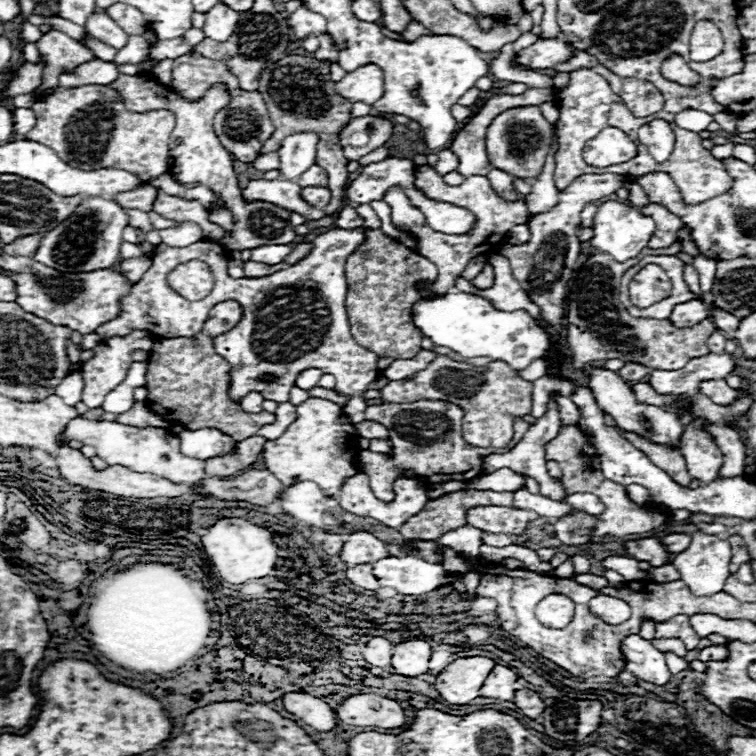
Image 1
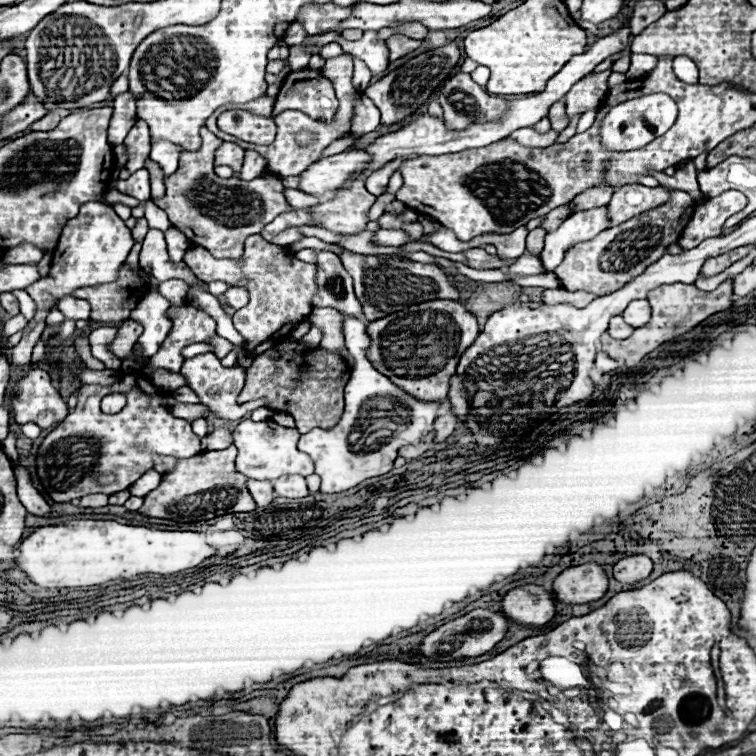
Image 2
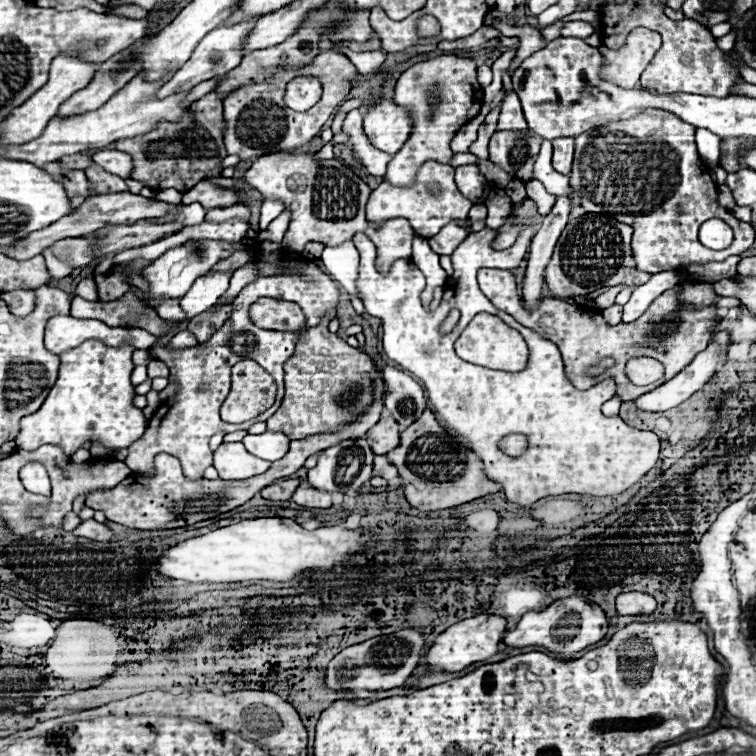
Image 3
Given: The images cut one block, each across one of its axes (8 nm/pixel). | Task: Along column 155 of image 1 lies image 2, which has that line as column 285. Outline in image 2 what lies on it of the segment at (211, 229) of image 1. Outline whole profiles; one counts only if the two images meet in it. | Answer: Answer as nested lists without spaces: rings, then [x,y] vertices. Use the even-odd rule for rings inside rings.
[[[206,126],[200,128],[200,136],[202,146],[198,150],[180,152],[180,166],[170,178],[164,178],[166,196],[156,200],[156,204],[168,214],[174,228],[184,232],[194,244],[208,248],[214,258],[240,258],[244,240],[250,234],[258,234],[278,214],[292,208],[284,202],[280,178],[254,178],[252,182],[218,178],[214,174],[214,152],[222,140],[210,134]]]

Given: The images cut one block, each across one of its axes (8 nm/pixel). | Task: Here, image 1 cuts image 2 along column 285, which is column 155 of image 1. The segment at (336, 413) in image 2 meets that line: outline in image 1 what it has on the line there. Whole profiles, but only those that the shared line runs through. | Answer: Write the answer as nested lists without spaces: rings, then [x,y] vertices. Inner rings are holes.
[[[232,300],[220,302],[214,306],[214,314],[218,314],[218,318],[208,318],[204,330],[196,338],[166,338],[154,342],[146,372],[148,406],[168,422],[182,422],[188,430],[216,428],[230,434],[236,442],[242,442],[276,418],[264,410],[260,414],[246,414],[240,404],[234,404],[228,398],[226,388],[230,366],[214,352],[212,336],[232,330],[242,318],[242,306]]]

